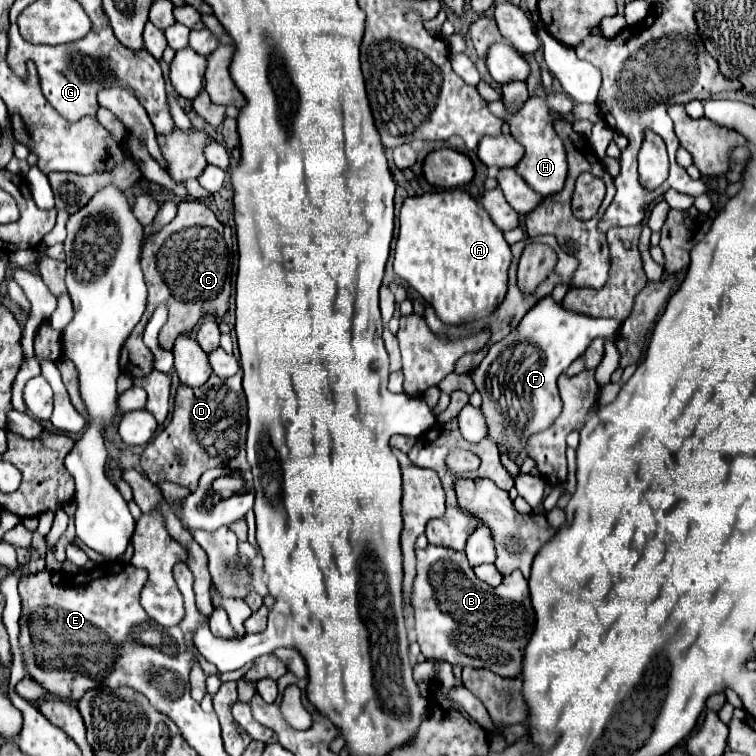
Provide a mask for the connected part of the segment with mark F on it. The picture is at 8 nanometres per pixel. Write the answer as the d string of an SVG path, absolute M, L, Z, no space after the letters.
M550 296L540 300L540 304L536 304L526 316L524 320L518 324L516 330L512 330L504 340L496 342L490 346L486 358L480 362L480 366L476 370L472 370L472 380L476 390L482 394L482 414L488 426L488 438L492 440L492 428L500 428L500 432L504 432L504 428L508 428L508 440L504 440L504 444L508 444L508 458L516 460L522 452L524 452L524 438L530 432L540 432L552 426L552 422L560 416L562 412L562 400L558 394L558 386L556 380L562 372L566 372L566 368L586 352L586 348L590 346L590 342L594 338L610 338L614 334L618 334L620 328L620 320L610 320L610 318L590 318L590 316L580 316L580 314L572 314L568 310L564 310L560 304L556 304Z

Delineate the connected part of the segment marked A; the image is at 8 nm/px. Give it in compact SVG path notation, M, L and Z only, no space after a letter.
M462 190L406 198L400 210L394 270L430 302L444 324L468 324L490 316L508 290L512 252L488 212Z

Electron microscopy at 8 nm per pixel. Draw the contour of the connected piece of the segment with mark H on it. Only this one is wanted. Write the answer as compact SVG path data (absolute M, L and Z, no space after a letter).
M550 92L544 96L528 98L526 104L516 112L516 116L512 116L512 120L507 120L514 140L526 148L524 158L516 166L516 172L542 196L552 196L564 188L564 180L568 174L566 150L552 122L554 122L554 114L570 114L572 108L574 108L572 98L566 93Z

